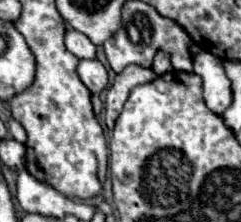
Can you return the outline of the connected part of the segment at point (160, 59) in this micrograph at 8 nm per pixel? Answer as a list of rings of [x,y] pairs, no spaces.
[[[157,50],[155,58],[153,58],[153,72],[155,74],[165,74],[165,72],[171,72],[171,70],[173,70],[171,56],[165,50]]]

